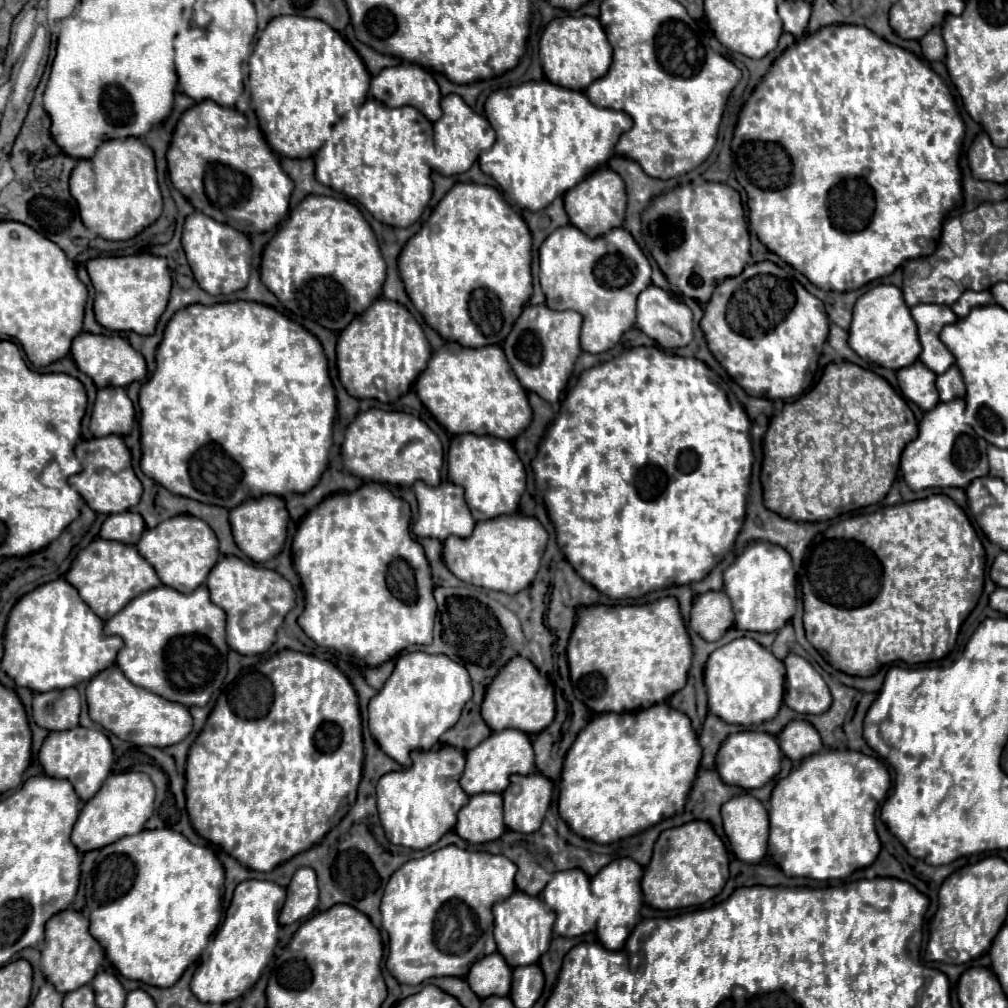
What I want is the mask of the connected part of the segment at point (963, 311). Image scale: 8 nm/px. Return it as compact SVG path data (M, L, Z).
M966 290L958 302L954 302L950 308L954 310L954 314L958 318L964 318L972 308L978 308L978 306L988 306L992 304L992 294L988 290L984 292L974 292L974 290Z

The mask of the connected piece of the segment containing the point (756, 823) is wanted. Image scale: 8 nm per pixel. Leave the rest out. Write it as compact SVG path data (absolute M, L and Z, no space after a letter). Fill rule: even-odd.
M750 794L732 798L722 806L724 832L738 860L758 864L768 846L768 812Z

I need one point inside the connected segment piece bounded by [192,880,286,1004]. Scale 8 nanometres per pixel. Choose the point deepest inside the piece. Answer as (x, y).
(243, 946)

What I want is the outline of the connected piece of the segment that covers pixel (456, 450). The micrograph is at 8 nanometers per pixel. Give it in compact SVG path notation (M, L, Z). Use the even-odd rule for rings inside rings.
M460 434L454 436L448 450L448 478L464 488L466 502L476 520L490 520L518 510L520 496L526 490L526 472L514 446L494 436ZM476 512L484 516L476 516Z

